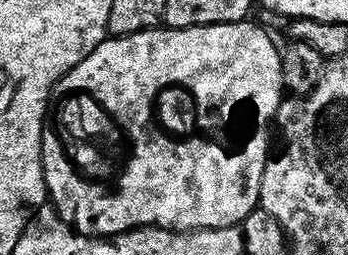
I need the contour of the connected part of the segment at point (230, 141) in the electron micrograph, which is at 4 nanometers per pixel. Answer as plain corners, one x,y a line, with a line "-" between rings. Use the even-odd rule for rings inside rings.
252,21
201,25
200,27
169,27
160,25
132,35
108,37
69,73
55,82
51,102
43,124
43,172
47,198
56,213
80,235
110,237
135,227
160,227
166,231
204,231
242,224
250,211
259,206
261,173
267,164
269,136
273,120
285,90
282,83
280,48
263,27

